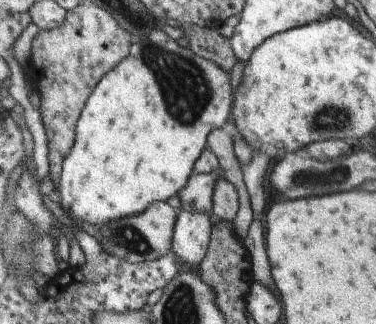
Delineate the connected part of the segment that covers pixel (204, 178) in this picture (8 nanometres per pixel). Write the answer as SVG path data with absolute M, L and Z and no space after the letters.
M221 167L213 173L194 173L188 185L178 193L179 210L213 214L215 185L221 175L224 175Z

